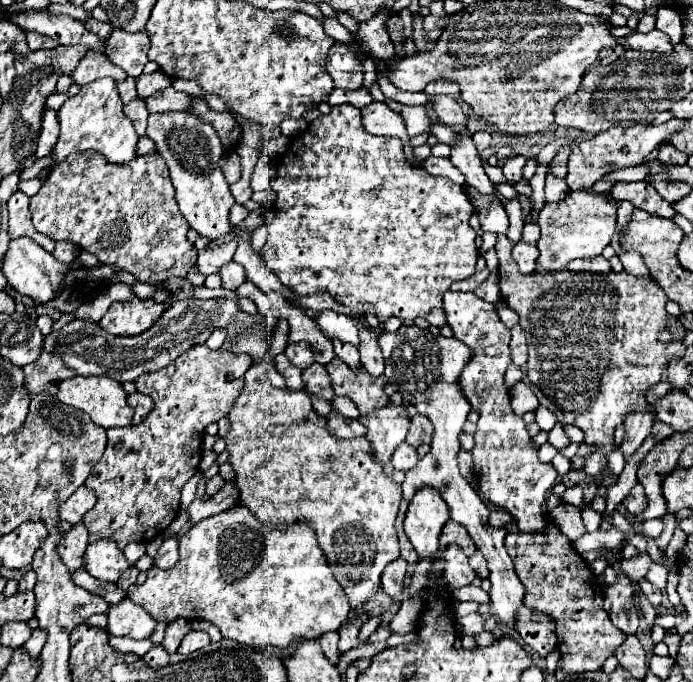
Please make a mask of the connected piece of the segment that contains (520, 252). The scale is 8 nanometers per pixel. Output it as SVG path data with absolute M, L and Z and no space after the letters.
M519 241L515 247L513 247L513 259L519 267L519 271L523 275L529 275L535 271L535 259L537 259L537 247L531 245L531 243L523 243Z

